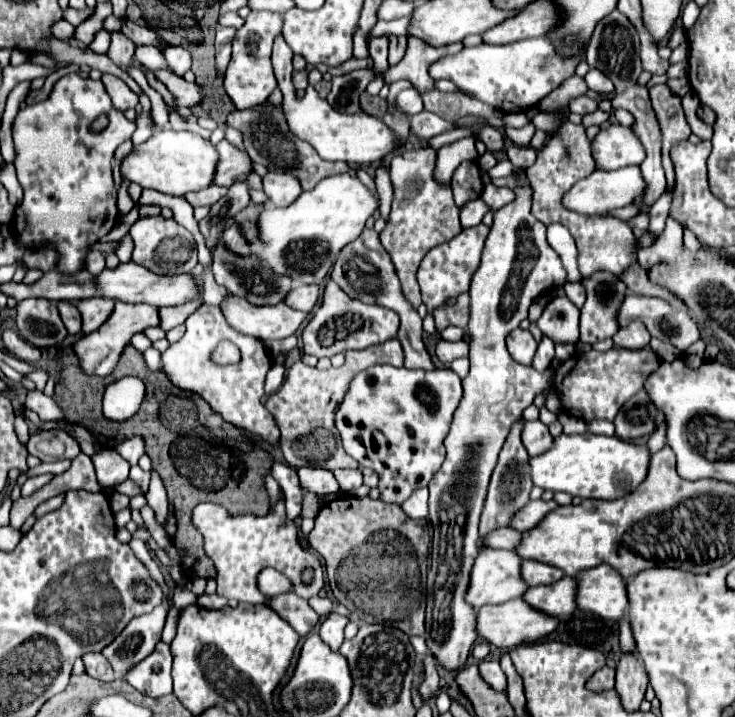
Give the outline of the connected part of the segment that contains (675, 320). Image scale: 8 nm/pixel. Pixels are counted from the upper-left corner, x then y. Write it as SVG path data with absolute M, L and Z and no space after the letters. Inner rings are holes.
M628 296L622 302L618 322L628 326L632 320L642 320L654 338L674 344L680 352L700 338L698 324L688 316L686 308L672 306L662 298Z

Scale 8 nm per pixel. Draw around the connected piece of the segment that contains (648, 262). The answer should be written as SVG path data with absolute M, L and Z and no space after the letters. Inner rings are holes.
M668 218L666 230L662 232L662 236L652 246L642 248L638 252L638 264L648 270L650 266L660 262L676 262L678 256L682 254L682 248L684 248L682 226L678 226L678 222Z

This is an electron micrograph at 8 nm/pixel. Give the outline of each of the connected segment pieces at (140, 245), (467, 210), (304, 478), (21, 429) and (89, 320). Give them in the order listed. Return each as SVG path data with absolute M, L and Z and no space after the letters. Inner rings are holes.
M152 216L152 218L140 218L136 224L130 228L130 236L134 240L134 250L132 250L132 260L144 268L148 268L154 274L160 276L174 276L174 274L186 274L198 264L198 252L196 252L196 242L192 234L176 224L174 220L164 220L162 216Z
M468 200L462 208L460 208L460 224L462 228L470 228L470 226L478 226L482 222L482 216L488 212L490 208L480 200Z
M298 468L300 488L302 492L312 492L324 496L328 492L338 492L338 484L334 482L334 474L322 468Z
M16 415L15 428L20 442L26 444L29 440L29 427L23 415Z
M98 296L78 300L76 306L82 314L82 334L90 334L96 328L100 328L106 322L106 318L112 314L114 304L116 302L110 302L108 298L98 298Z

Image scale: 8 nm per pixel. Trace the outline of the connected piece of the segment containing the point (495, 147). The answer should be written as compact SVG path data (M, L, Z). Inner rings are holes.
M482 126L478 138L486 144L486 148L490 152L498 152L498 150L504 148L504 136L502 136L502 132L496 130L496 128L492 128L492 126Z

